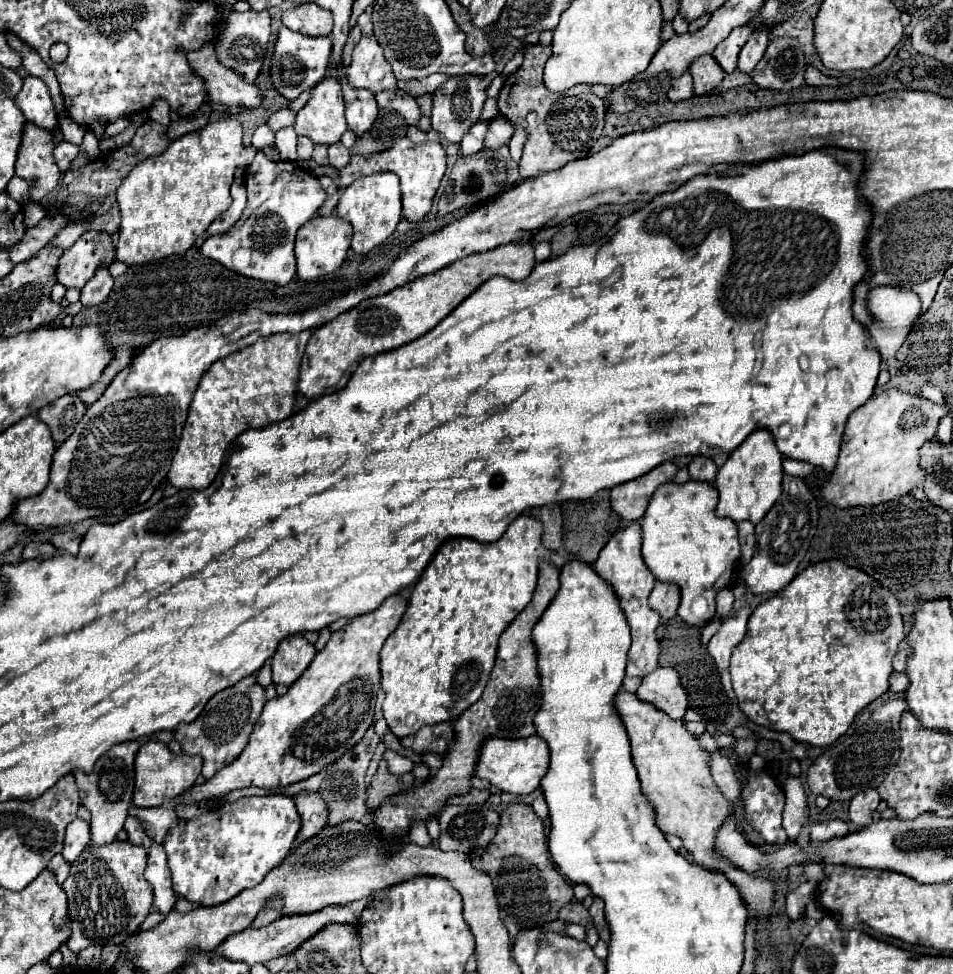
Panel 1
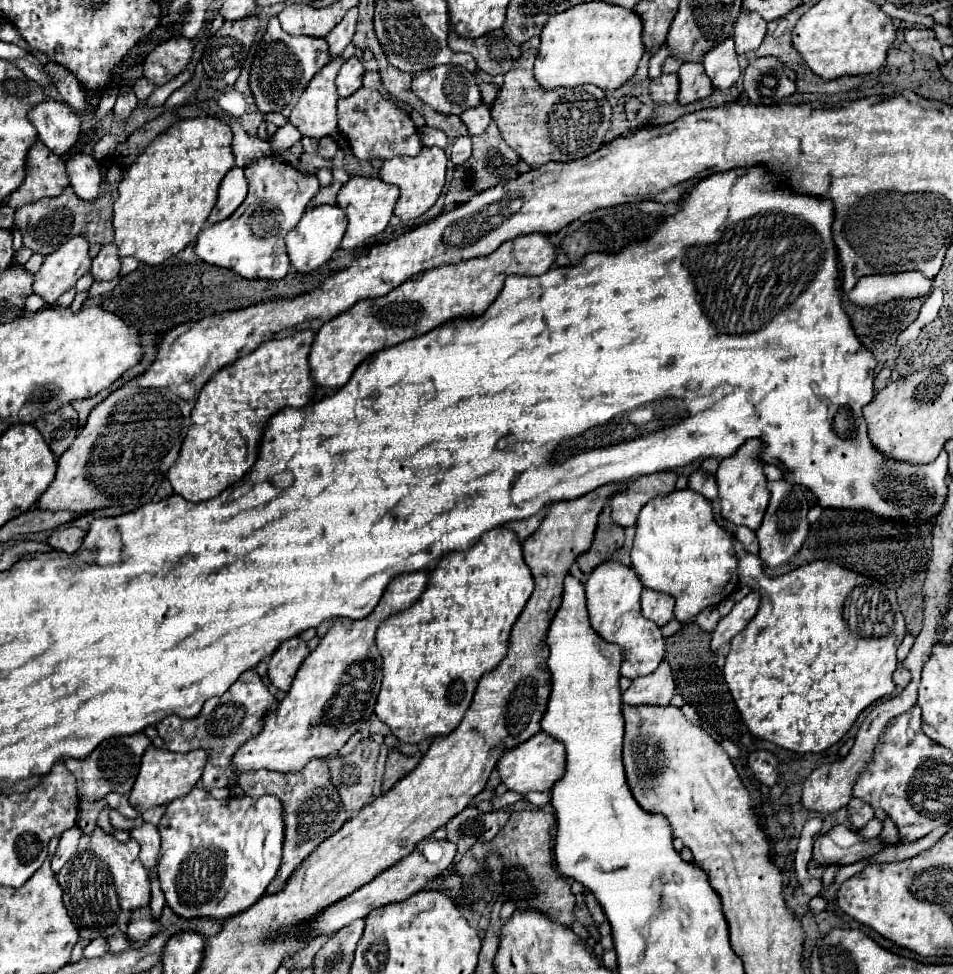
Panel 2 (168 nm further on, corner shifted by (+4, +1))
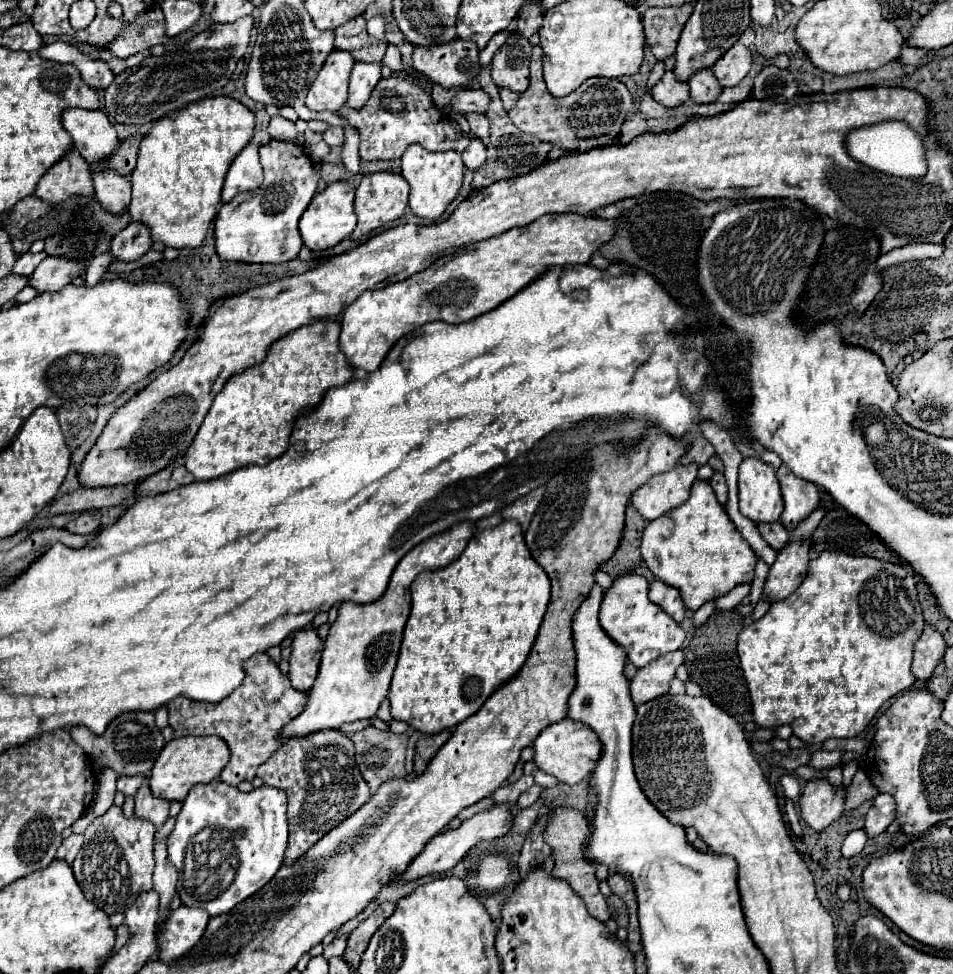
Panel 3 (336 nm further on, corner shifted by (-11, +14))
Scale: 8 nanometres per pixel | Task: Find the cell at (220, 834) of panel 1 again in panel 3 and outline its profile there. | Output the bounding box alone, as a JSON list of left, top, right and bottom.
[169,780,287,916]

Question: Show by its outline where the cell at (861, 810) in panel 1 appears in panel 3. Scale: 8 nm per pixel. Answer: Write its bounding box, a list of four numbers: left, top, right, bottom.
[865,794,895,838]

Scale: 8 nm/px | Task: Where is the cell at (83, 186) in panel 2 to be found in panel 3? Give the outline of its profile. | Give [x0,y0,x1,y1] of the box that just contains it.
[93,168,131,212]

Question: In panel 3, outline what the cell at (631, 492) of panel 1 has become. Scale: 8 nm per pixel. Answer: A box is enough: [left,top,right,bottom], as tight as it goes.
[631,464,697,520]

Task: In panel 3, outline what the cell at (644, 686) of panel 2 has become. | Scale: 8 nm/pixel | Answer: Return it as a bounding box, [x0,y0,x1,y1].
[631,650,683,704]

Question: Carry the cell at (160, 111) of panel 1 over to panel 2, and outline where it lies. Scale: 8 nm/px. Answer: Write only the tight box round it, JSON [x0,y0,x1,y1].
[144,35,194,85]

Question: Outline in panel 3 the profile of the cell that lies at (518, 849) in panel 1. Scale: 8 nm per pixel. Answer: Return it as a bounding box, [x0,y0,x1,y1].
[543,806,611,922]

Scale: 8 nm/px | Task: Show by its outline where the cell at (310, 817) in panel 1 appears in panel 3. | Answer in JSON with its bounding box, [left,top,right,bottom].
[257,730,369,866]

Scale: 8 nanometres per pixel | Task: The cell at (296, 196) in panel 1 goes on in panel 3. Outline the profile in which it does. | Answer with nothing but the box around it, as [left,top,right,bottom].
[215,140,319,264]

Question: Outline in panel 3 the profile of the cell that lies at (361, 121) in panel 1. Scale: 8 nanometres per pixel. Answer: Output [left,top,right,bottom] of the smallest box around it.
[339,76,471,160]

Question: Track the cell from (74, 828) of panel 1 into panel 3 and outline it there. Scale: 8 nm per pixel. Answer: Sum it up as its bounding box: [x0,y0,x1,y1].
[57,834,85,864]

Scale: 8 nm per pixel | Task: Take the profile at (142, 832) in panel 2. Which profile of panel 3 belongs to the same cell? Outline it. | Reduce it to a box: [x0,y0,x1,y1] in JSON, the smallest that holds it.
[135,782,169,828]

